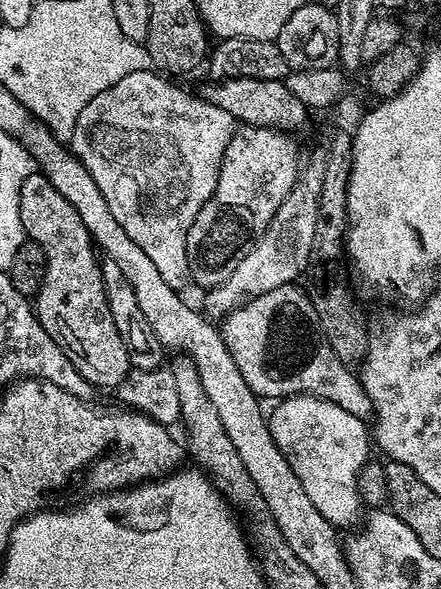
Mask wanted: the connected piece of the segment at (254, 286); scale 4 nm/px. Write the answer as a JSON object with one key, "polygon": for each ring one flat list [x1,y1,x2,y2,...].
{"polygon":[[323,149,313,152,312,159,309,162,307,159,306,165,301,169,296,185,288,193,286,200,282,200,278,212,274,212,266,232,262,232,254,248,246,252,246,257,239,262,238,268,230,272,230,280,211,287,205,293,208,295,204,298,202,310,209,319,227,318,249,298,262,296,262,292,272,292,274,288,291,286,304,269,309,269,314,226,318,219,319,192,322,191,322,182,325,179,326,162,327,153]]}

